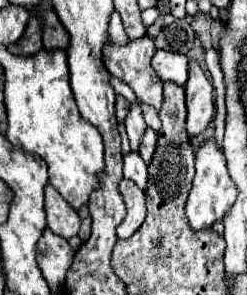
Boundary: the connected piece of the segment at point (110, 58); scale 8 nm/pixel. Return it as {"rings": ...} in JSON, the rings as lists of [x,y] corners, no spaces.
{"rings":[[[149,36],[143,40],[127,42],[125,46],[113,46],[107,42],[105,46],[105,66],[111,76],[127,82],[137,94],[139,102],[161,110],[163,102],[163,80],[153,72],[151,56],[155,54],[155,44]]]}

